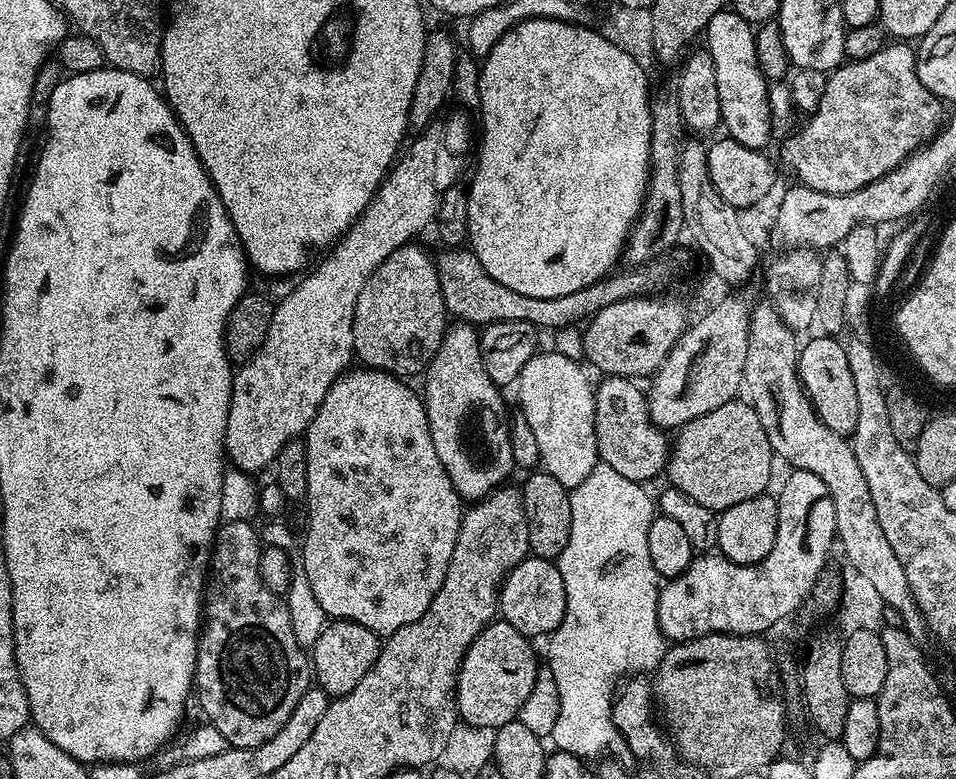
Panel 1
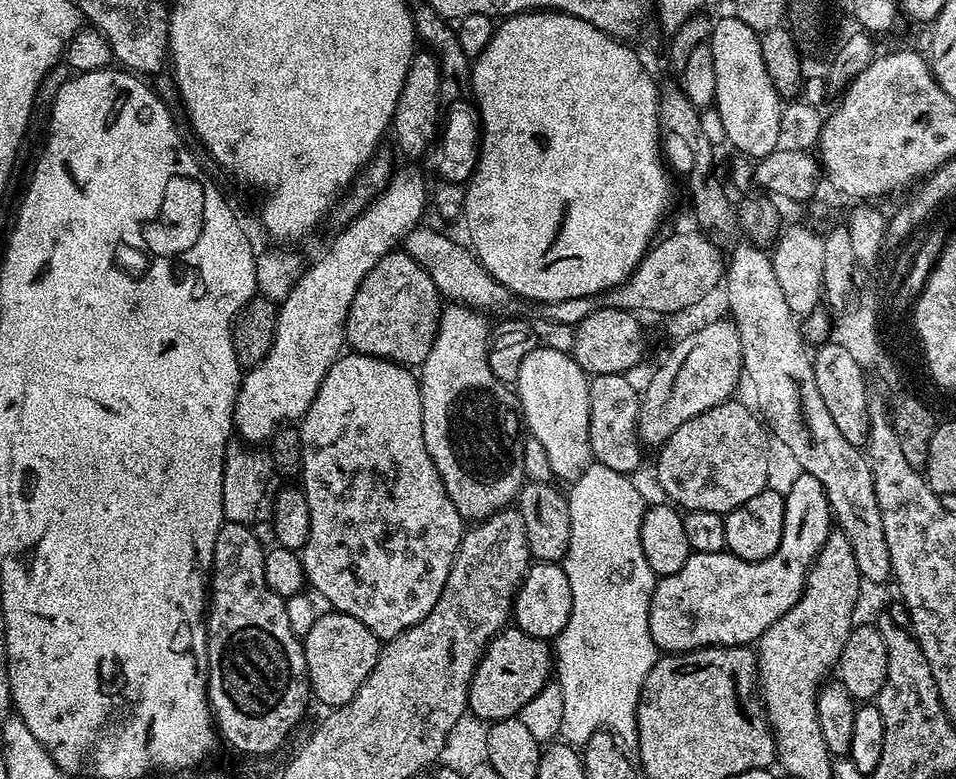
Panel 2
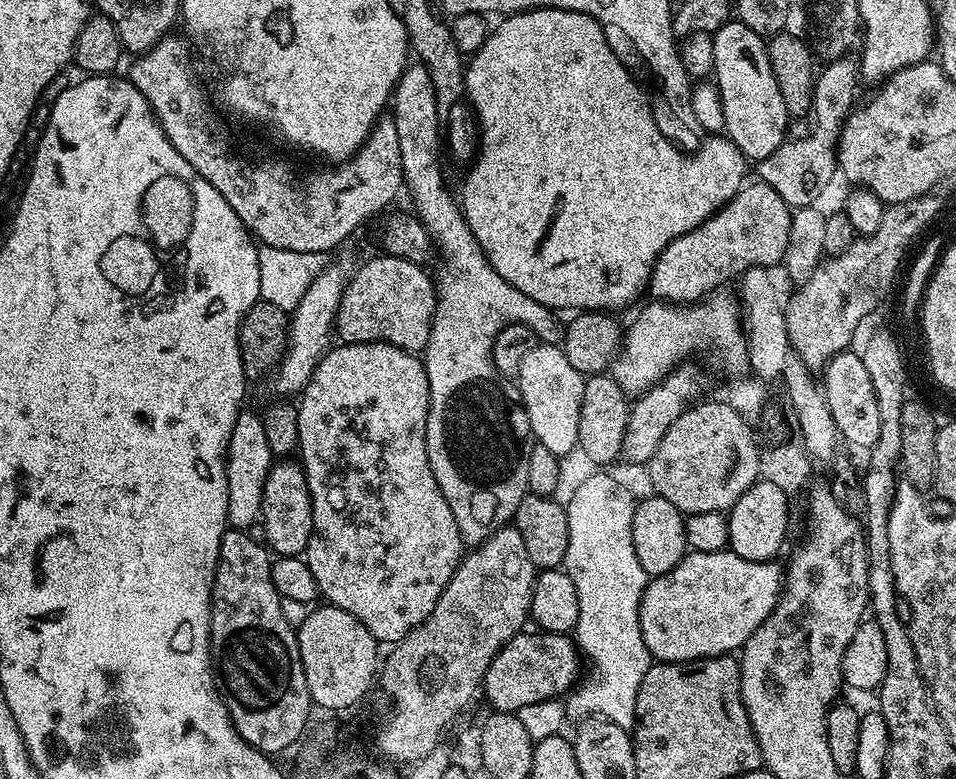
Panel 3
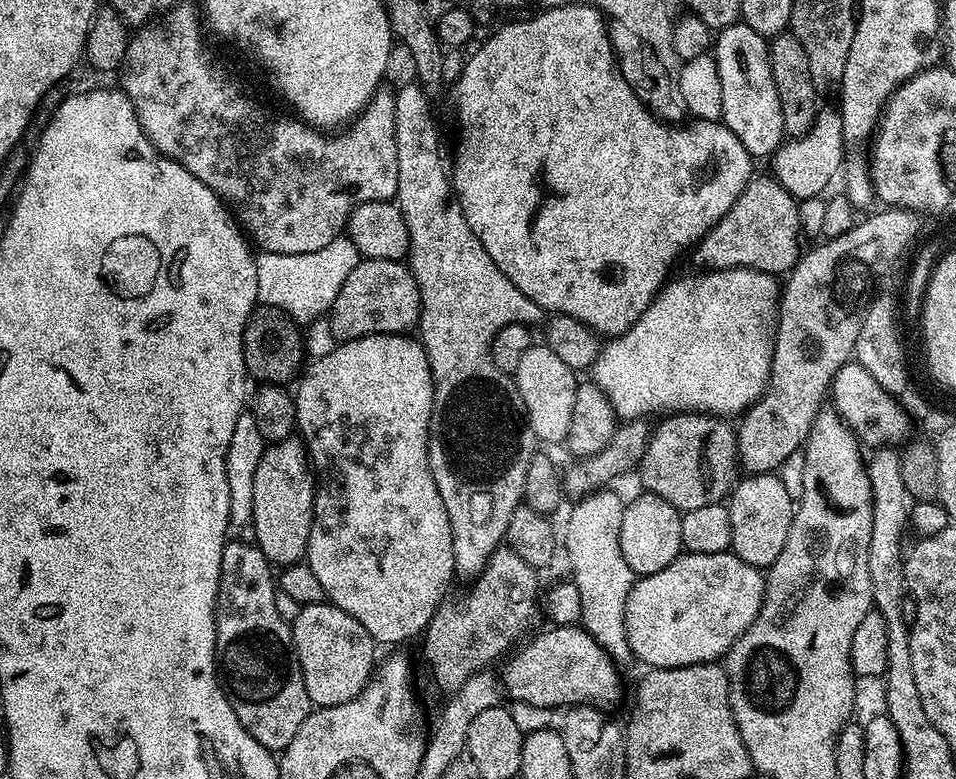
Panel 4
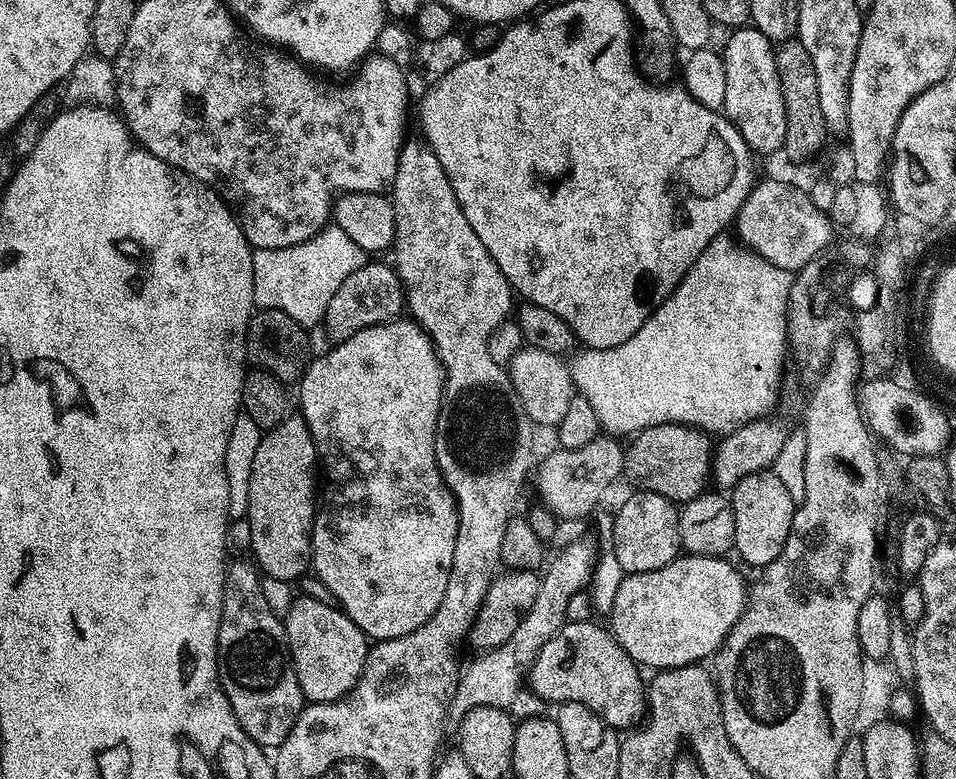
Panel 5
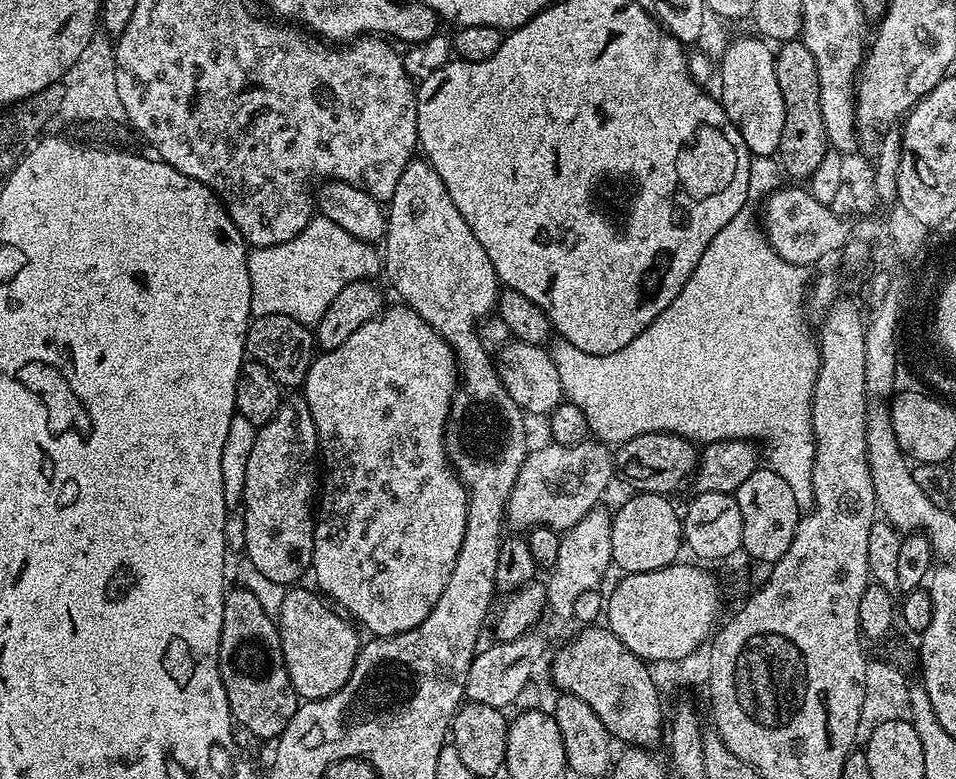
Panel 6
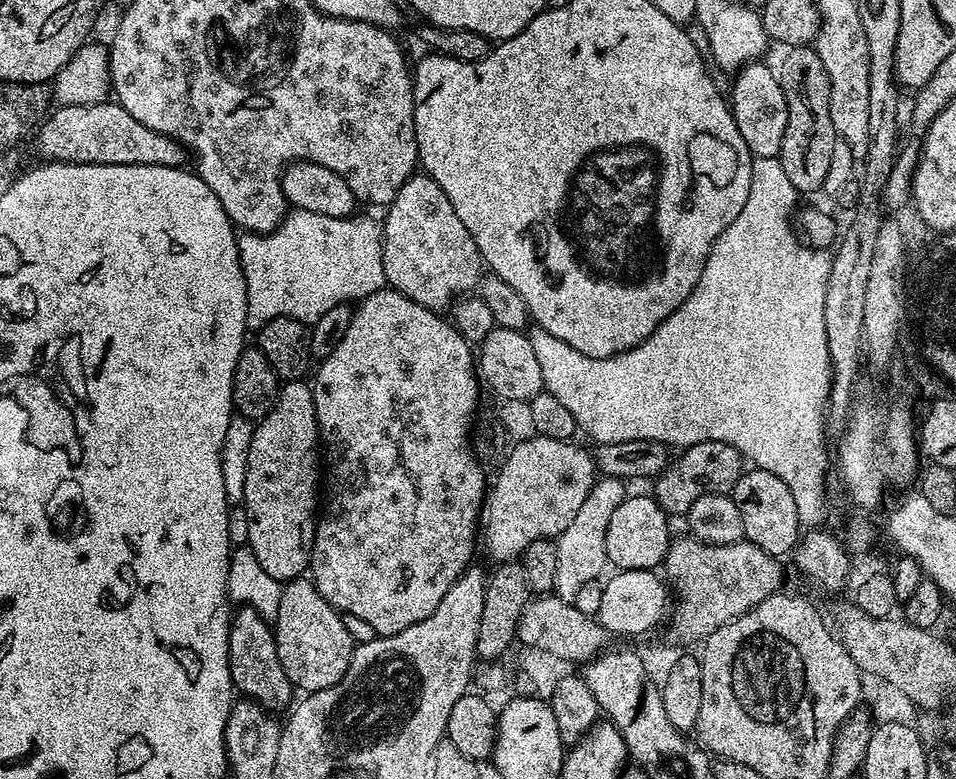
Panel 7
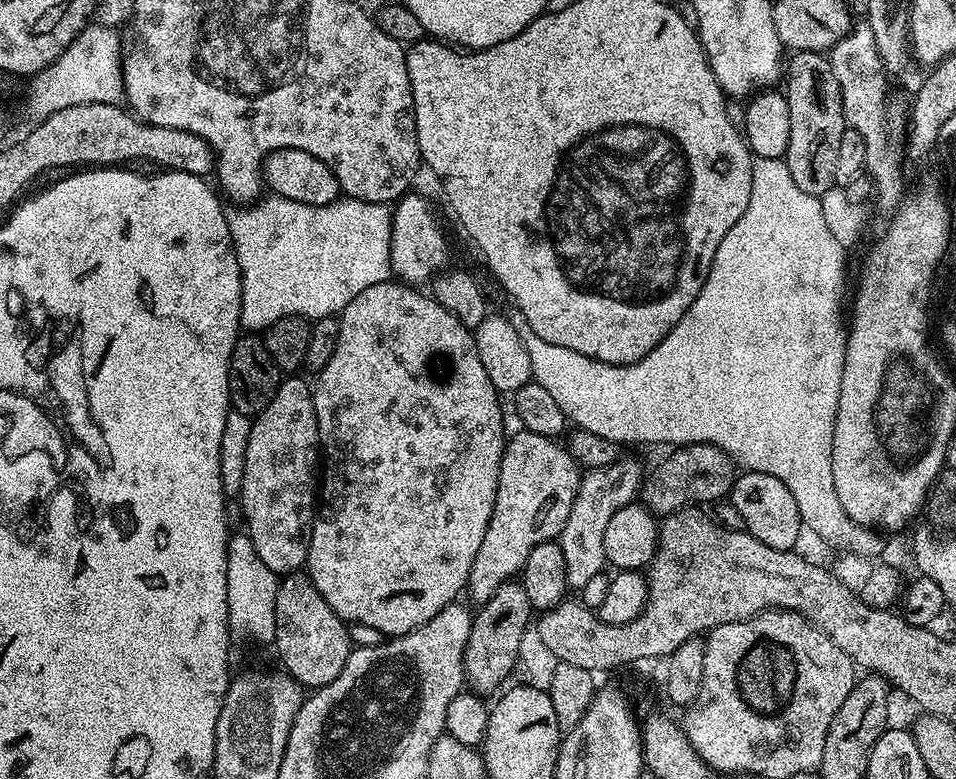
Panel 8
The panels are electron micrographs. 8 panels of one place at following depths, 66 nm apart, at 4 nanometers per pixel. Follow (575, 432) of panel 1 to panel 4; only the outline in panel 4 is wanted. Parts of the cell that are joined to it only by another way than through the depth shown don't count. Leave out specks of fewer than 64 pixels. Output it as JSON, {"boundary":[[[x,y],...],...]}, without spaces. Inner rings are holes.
{"boundary":[[[534,346],[522,354],[522,362],[518,362],[514,379],[520,397],[524,403],[524,411],[528,413],[528,425],[537,441],[556,444],[567,441],[570,430],[570,413],[574,410],[574,394],[578,383],[577,373],[554,350],[547,346]]]}

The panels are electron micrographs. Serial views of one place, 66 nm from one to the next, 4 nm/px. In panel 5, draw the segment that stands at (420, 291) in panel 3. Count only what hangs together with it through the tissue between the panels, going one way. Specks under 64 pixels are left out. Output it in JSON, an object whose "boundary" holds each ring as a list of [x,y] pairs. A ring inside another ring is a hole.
{"boundary":[[[365,262],[361,268],[354,270],[354,274],[350,274],[350,278],[346,278],[346,282],[342,282],[342,286],[338,286],[338,290],[334,290],[334,298],[330,298],[330,306],[326,306],[322,328],[328,331],[329,341],[339,342],[358,334],[358,330],[397,319],[405,308],[404,287],[395,267],[388,262]]]}

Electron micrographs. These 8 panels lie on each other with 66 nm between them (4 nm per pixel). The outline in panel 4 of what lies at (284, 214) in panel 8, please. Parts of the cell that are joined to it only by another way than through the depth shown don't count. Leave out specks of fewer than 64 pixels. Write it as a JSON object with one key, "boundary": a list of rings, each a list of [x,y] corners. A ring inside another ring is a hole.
{"boundary":[[[344,234],[337,236],[328,246],[322,246],[320,250],[308,254],[260,252],[256,256],[256,299],[260,304],[269,304],[282,310],[297,322],[312,320],[320,315],[323,317],[331,309],[342,282],[346,282],[346,274],[350,274],[350,270],[354,270],[354,266],[358,266],[361,259],[360,251],[356,249],[354,242]]]}

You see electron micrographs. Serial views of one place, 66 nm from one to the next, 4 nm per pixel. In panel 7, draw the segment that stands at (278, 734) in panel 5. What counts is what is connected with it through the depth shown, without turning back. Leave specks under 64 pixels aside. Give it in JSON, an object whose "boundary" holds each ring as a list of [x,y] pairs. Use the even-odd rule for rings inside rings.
{"boundary":[[[240,606],[231,613],[228,626],[228,669],[233,689],[241,697],[256,701],[261,708],[287,709],[293,703],[294,689],[282,670],[282,662],[278,662],[273,625],[263,620],[258,610]]]}

